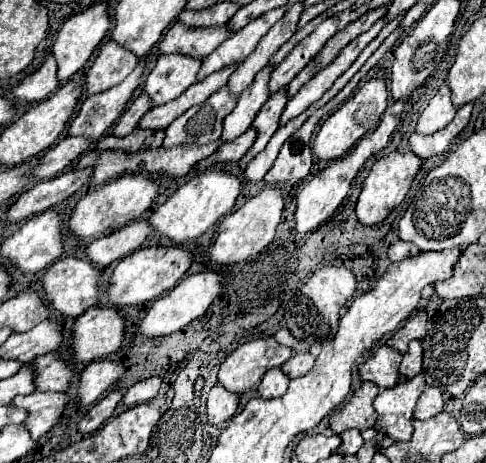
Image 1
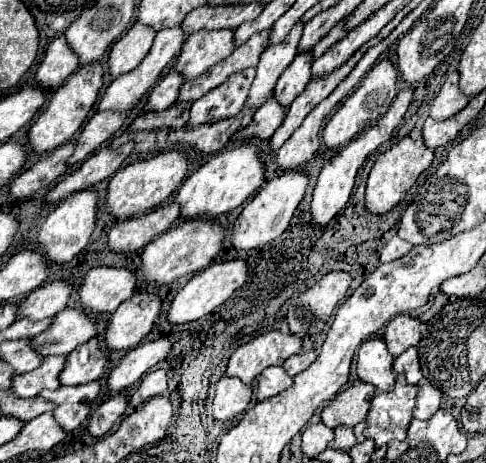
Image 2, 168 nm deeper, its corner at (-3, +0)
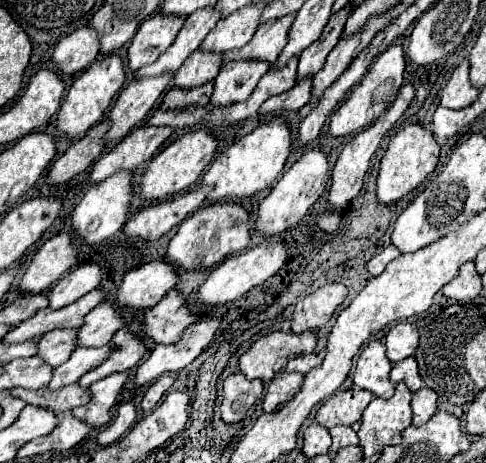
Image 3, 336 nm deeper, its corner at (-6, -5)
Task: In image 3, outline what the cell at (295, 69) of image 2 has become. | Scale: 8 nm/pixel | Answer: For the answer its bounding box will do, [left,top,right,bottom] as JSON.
[297,7,349,81]

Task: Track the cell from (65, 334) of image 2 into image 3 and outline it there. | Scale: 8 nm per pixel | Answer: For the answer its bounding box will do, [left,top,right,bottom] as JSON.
[77,303,123,347]

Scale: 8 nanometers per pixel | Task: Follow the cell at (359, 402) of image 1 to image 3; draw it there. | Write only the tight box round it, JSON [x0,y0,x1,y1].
[315,387,375,429]

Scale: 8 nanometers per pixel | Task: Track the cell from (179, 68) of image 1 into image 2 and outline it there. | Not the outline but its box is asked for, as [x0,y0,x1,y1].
[174,30,234,80]

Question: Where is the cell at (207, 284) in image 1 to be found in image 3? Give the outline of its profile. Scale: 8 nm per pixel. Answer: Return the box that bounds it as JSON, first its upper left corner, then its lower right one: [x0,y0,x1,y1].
[197,241,287,307]

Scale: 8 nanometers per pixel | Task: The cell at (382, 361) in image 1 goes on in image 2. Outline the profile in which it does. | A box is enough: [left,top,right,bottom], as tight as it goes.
[356,338,394,392]

